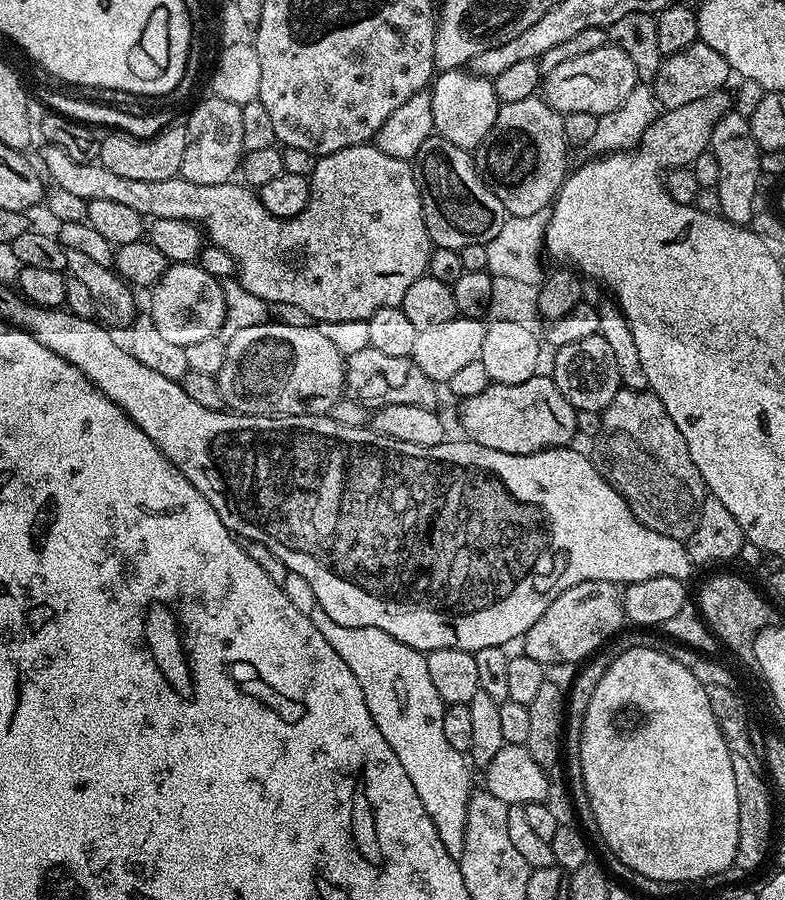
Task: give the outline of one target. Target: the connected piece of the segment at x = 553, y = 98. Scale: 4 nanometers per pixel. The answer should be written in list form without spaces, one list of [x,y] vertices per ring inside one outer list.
[[[609,42],[598,50],[590,50],[590,54],[578,54],[578,58],[562,62],[562,66],[554,66],[543,77],[542,98],[561,114],[589,112],[602,116],[617,109],[637,83],[634,62],[630,62],[624,50]]]

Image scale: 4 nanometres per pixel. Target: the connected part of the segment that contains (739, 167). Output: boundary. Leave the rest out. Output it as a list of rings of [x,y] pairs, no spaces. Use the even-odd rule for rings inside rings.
[[[735,110],[725,112],[714,126],[710,150],[718,158],[718,182],[714,189],[716,200],[720,203],[719,215],[732,224],[751,225],[754,214],[753,199],[757,189],[757,179],[761,172],[760,157],[762,149],[752,133],[752,122]]]

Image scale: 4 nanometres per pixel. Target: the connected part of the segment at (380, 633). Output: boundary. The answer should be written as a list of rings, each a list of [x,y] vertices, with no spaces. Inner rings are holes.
[[[315,606],[309,607],[307,614],[314,626],[322,630],[322,638],[326,638],[330,646],[334,646],[334,654],[338,654],[338,658],[342,658],[342,662],[346,662],[346,666],[354,670],[354,678],[358,678],[358,686],[362,686],[366,706],[378,730],[382,730],[382,738],[386,738],[386,742],[390,742],[390,750],[398,754],[398,762],[402,762],[402,770],[406,770],[418,798],[422,798],[422,806],[426,806],[426,814],[430,814],[430,822],[434,822],[434,830],[438,830],[442,846],[446,846],[452,856],[459,858],[466,842],[466,814],[474,791],[473,769],[465,753],[454,750],[454,746],[450,746],[450,741],[446,739],[442,727],[442,714],[446,705],[438,694],[434,681],[430,679],[427,655],[398,642],[398,638],[390,638],[386,630],[378,630],[374,626],[338,626],[338,622],[328,617],[326,610]]]

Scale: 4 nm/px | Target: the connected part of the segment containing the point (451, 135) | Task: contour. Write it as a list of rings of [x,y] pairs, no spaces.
[[[444,70],[433,79],[430,85],[432,98],[432,126],[435,135],[446,138],[446,142],[454,142],[454,146],[474,150],[490,134],[490,126],[494,126],[494,118],[498,118],[501,102],[496,96],[496,85],[487,76],[478,76],[468,70]]]

